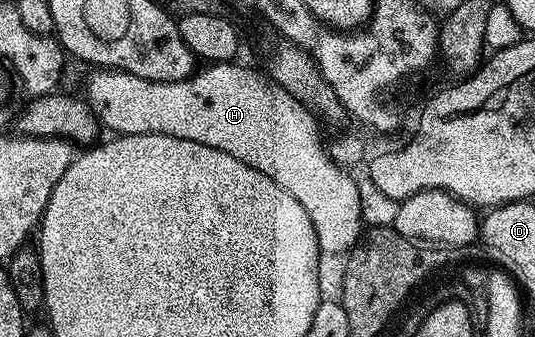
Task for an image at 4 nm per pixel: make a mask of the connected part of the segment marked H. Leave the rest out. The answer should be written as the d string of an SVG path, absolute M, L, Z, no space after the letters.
M218 62L215 64L205 65L205 70L197 69L191 76L178 80L177 82L152 82L148 78L132 75L130 73L113 72L111 69L101 69L88 82L88 94L86 101L88 106L93 110L93 114L99 119L99 125L106 131L113 130L113 135L122 134L165 134L166 136L174 136L182 140L194 140L194 144L206 144L206 148L218 148L218 152L226 152L226 156L234 156L234 160L242 160L242 164L250 164L250 168L254 168L258 172L262 172L262 176L270 176L270 180L274 180L274 184L278 184L278 188L286 188L286 192L290 192L290 196L294 196L294 200L298 200L298 204L302 204L302 208L306 208L306 216L310 216L310 224L314 224L314 232L320 246L321 253L341 254L347 253L360 241L362 237L362 229L365 225L362 216L362 200L360 199L360 182L352 179L348 175L349 171L345 167L339 166L332 159L331 153L320 143L320 136L316 128L315 122L312 120L311 114L308 112L309 107L305 105L299 98L290 95L284 89L273 84L267 77L259 78L252 70L247 70L244 66L236 66L232 62Z

